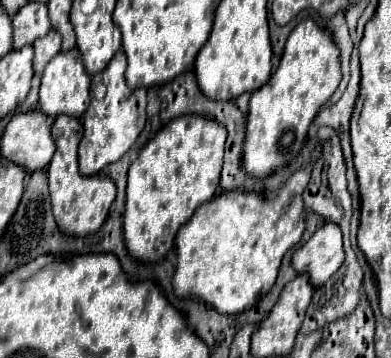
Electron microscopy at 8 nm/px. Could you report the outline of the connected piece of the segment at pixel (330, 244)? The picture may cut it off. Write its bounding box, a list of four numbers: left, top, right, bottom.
[293,221,343,287]

